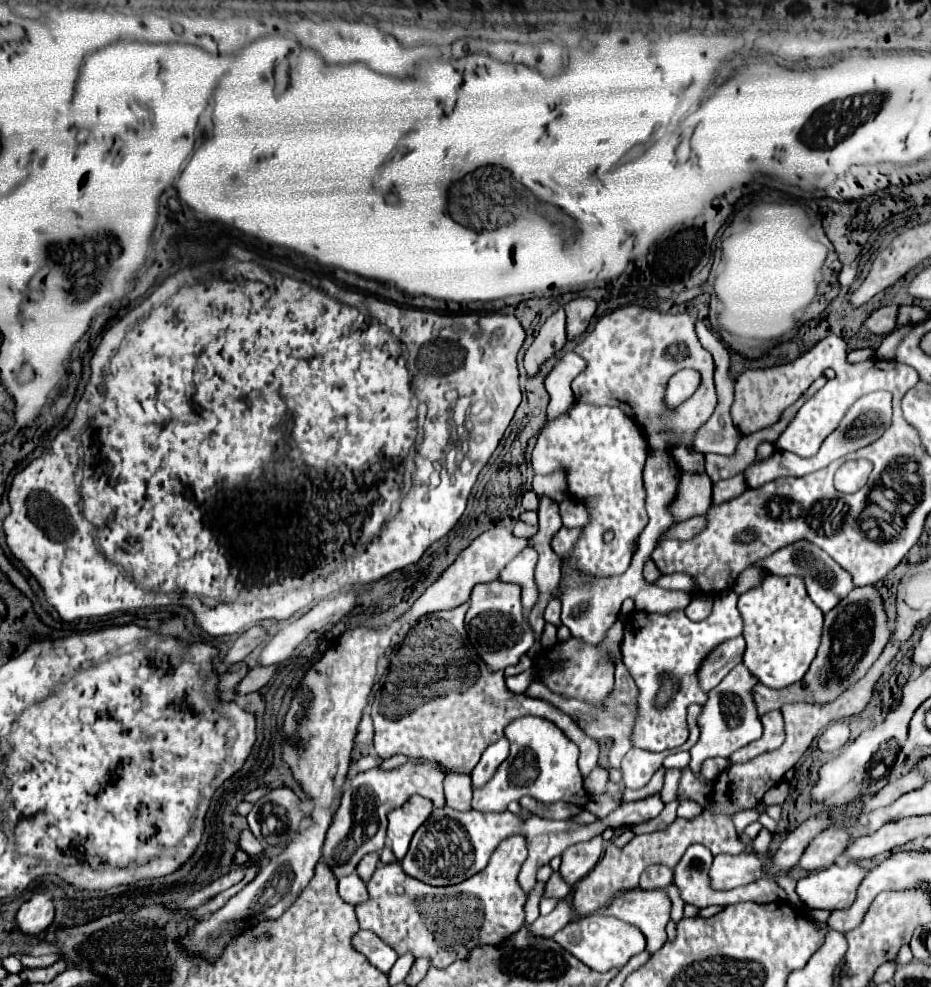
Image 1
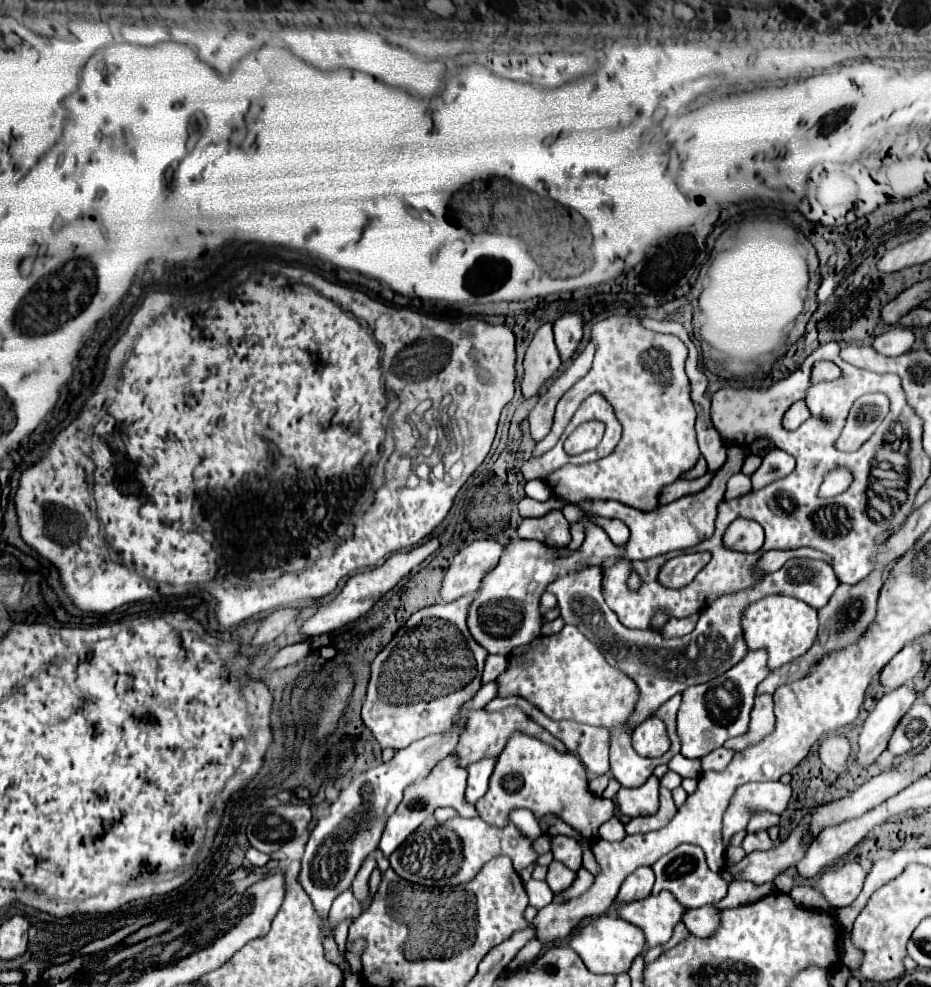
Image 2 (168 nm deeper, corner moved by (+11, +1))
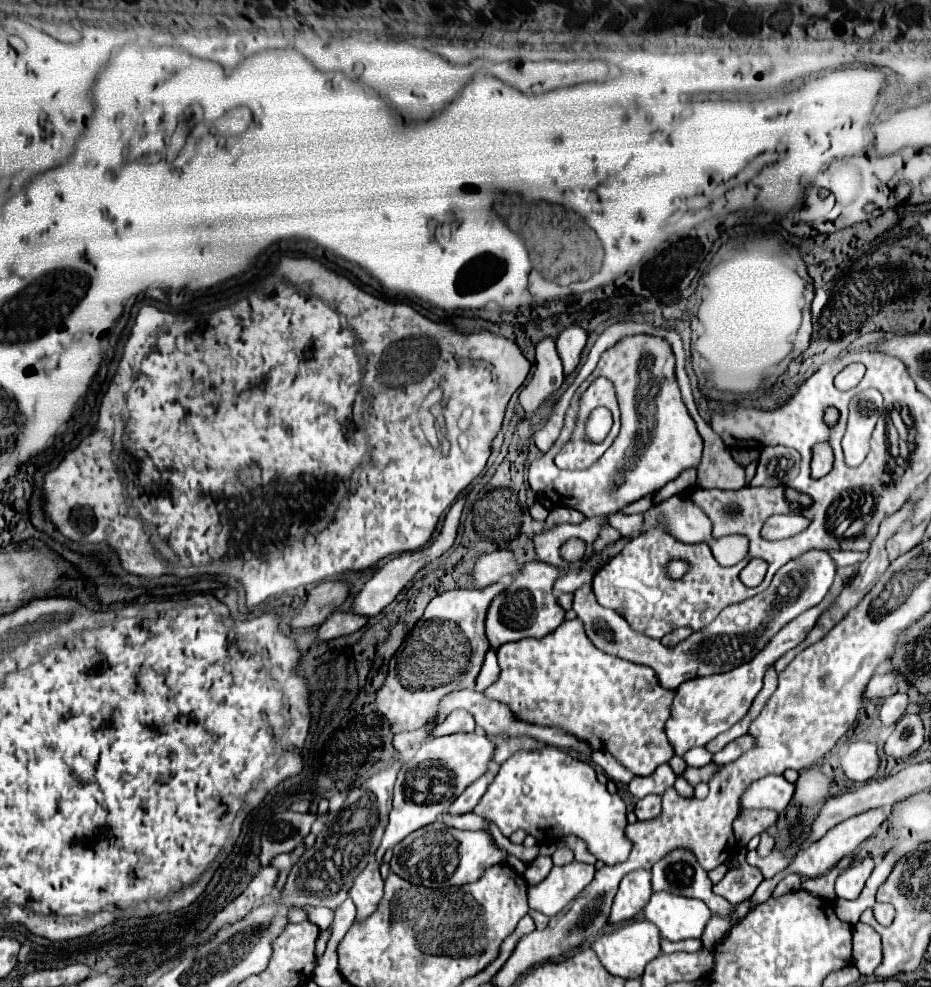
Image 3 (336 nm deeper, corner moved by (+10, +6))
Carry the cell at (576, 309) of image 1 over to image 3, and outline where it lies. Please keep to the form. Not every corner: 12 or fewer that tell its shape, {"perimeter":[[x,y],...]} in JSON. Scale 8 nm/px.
{"perimeter":[[569,326],[559,334],[557,352],[565,376],[577,368],[587,332]]}

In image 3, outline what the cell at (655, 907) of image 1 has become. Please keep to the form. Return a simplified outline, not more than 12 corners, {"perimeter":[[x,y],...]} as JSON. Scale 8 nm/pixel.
{"perimeter":[[657,892],[643,916],[675,942],[701,938],[703,900]]}

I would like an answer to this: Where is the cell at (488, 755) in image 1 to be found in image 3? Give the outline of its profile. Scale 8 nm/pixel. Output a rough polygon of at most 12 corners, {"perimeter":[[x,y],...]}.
{"perimeter":[[487,776],[473,782],[447,808],[451,816],[475,808],[489,786]]}

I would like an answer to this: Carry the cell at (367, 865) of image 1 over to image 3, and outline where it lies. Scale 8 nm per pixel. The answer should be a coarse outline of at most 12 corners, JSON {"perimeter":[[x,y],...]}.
{"perimeter":[[377,862],[357,876],[349,894],[355,922],[369,918],[383,898]]}

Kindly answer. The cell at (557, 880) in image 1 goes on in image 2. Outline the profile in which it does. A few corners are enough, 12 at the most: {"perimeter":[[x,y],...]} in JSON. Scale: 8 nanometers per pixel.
{"perimeter":[[560,861],[548,867],[546,883],[554,895],[566,891],[576,873]]}

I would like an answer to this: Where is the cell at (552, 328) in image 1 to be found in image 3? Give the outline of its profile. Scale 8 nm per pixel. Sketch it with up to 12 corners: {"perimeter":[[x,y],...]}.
{"perimeter":[[553,338],[537,344],[537,368],[519,394],[537,412],[563,384]]}

